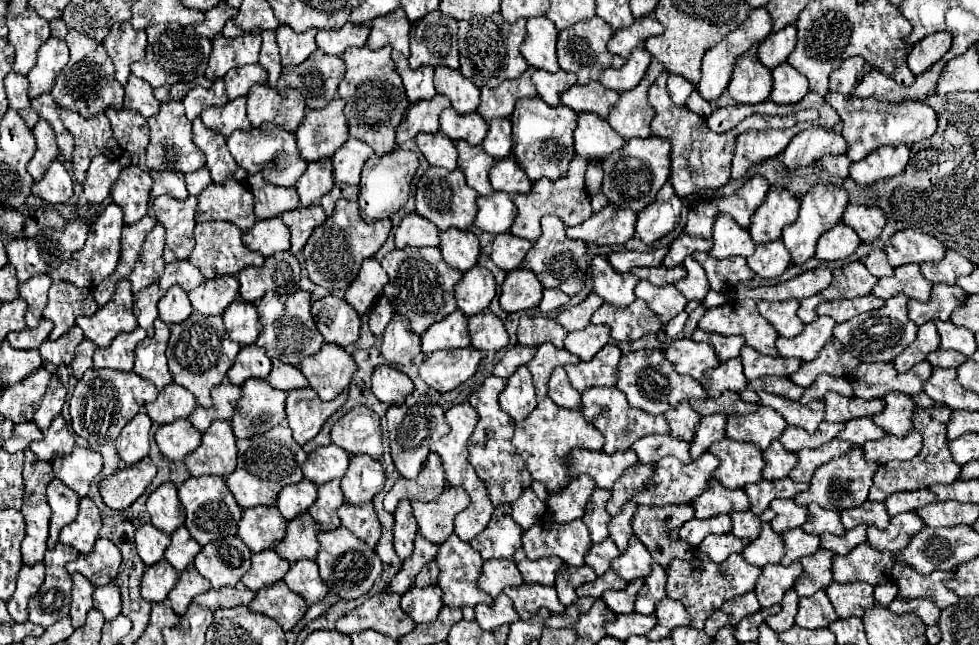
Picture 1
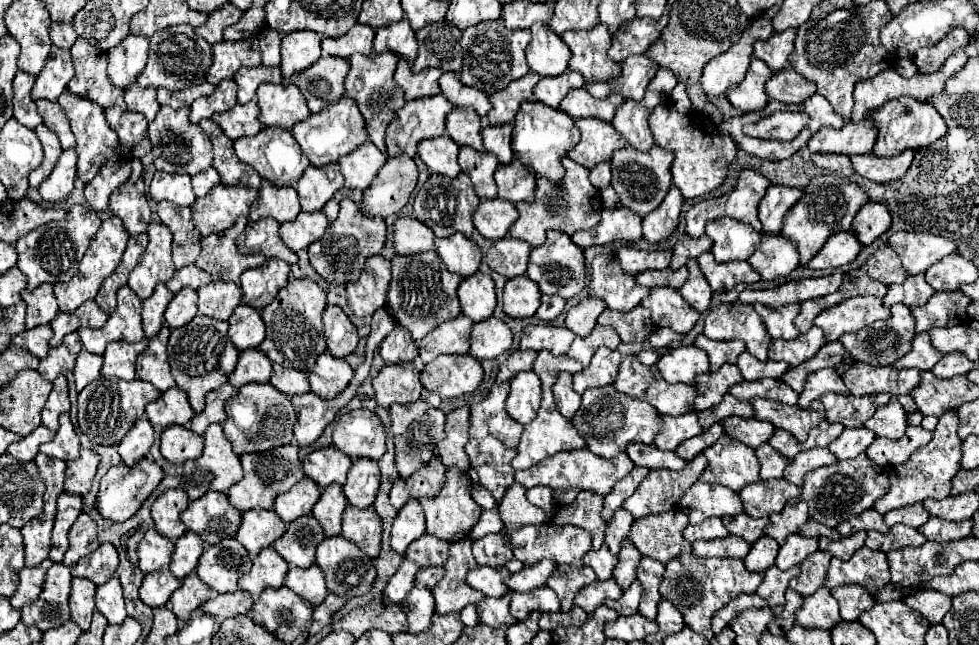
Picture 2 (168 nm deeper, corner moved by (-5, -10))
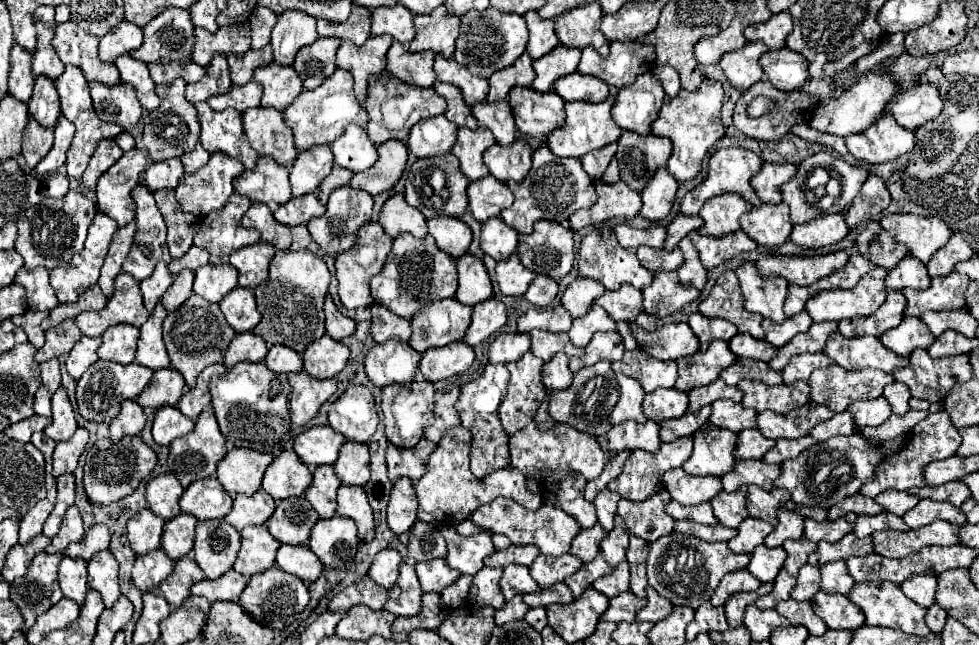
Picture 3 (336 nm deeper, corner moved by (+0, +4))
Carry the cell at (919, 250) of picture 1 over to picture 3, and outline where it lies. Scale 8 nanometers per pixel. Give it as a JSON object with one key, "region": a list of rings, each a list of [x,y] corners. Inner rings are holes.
{"region":[[[887,214],[879,220],[879,224],[897,236],[903,244],[907,244],[909,254],[919,258],[923,264],[929,262],[935,250],[947,244],[951,238],[951,230],[937,218],[925,218],[915,214]]]}

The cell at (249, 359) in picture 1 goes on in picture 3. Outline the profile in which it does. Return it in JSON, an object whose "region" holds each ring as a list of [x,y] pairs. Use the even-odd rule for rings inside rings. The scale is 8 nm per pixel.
{"region":[[[253,332],[237,334],[235,340],[229,344],[229,350],[225,352],[223,366],[233,368],[237,362],[263,362],[267,354],[267,344],[261,336]]]}

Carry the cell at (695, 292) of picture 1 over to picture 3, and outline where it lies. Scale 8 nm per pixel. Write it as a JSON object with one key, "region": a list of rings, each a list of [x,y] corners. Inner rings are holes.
{"region":[[[687,236],[679,242],[679,248],[681,248],[683,254],[685,254],[683,266],[677,270],[681,284],[691,284],[691,286],[695,286],[697,290],[703,290],[703,286],[705,286],[705,282],[707,282],[707,270],[705,270],[705,266],[703,266],[701,260],[699,260],[697,248],[691,244],[691,240],[689,240]]]}

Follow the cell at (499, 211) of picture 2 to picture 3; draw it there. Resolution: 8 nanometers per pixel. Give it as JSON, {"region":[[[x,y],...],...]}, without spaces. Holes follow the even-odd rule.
{"region":[[[485,176],[481,180],[469,182],[467,198],[469,198],[469,210],[473,218],[479,222],[499,216],[501,210],[513,204],[511,190],[493,176]]]}

